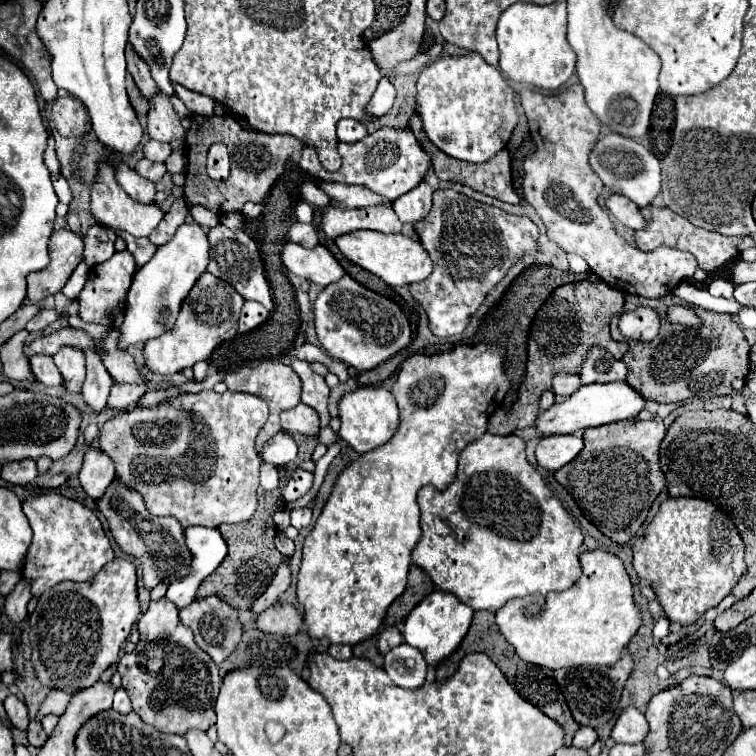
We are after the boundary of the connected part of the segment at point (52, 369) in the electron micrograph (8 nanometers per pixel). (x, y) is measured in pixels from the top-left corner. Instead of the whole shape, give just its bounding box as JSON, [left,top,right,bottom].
[30,356,62,386]

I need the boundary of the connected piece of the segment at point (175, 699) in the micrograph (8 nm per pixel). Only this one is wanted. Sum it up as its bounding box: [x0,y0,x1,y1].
[116,596,222,736]

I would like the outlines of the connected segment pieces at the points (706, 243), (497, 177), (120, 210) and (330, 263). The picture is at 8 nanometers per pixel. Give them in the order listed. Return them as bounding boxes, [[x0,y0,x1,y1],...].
[[636,206,740,272],[408,114,524,204],[92,164,162,236],[282,240,344,288]]

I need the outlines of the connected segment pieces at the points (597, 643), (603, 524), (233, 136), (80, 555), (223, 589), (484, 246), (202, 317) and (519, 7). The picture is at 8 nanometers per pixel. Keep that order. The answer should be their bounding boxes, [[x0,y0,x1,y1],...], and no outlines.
[[496,548,642,670],[554,409,666,544],[184,114,304,214],[22,492,114,596],[196,464,294,610],[410,190,538,338],[146,272,244,376],[498,2,576,90]]

